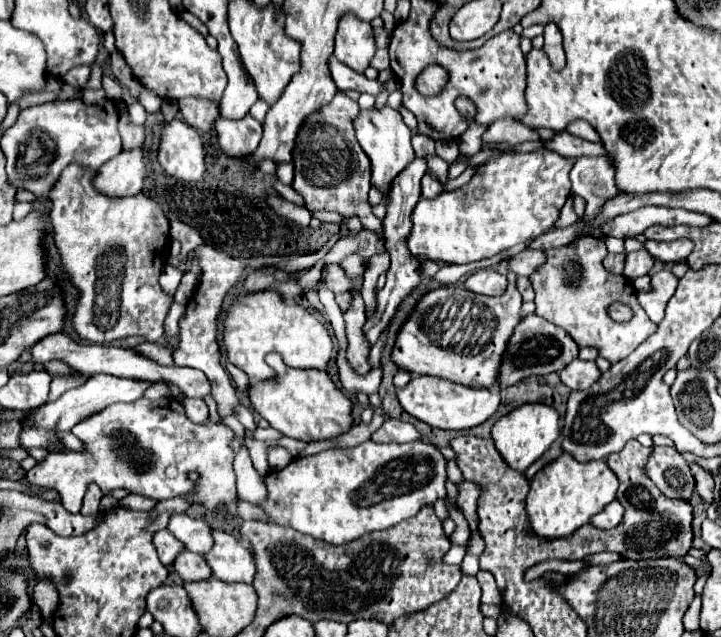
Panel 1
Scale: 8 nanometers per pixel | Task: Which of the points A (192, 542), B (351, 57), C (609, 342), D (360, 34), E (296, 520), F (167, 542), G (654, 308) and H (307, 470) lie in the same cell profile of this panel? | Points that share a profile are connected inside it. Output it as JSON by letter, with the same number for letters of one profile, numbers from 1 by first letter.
{"A":1,"B":2,"C":3,"D":2,"E":4,"F":5,"G":6,"H":4}

